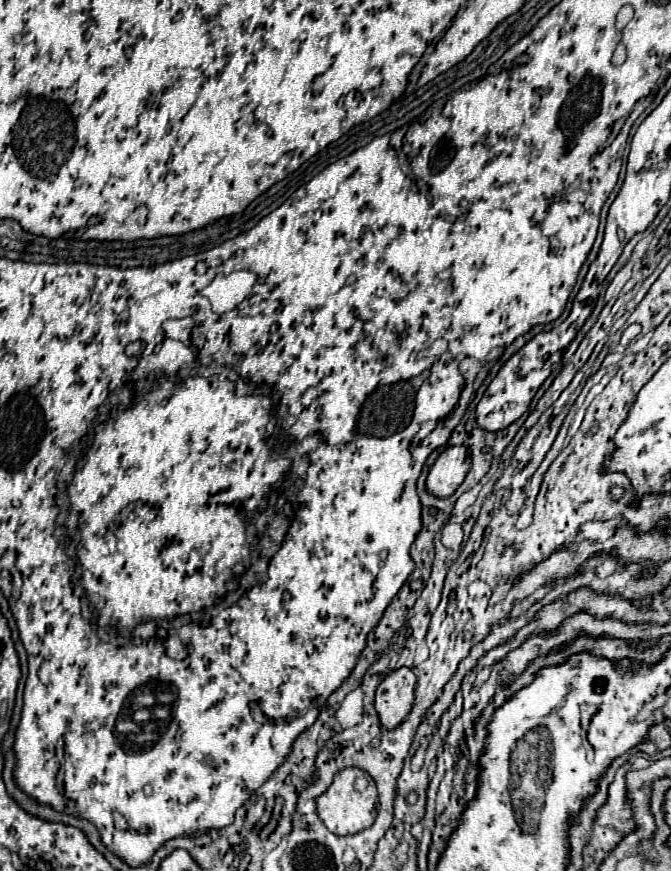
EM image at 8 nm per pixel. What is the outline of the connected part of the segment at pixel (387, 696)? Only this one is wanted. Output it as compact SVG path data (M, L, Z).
M399 668L385 676L375 694L375 708L383 730L395 730L411 712L415 702L415 674L409 668Z

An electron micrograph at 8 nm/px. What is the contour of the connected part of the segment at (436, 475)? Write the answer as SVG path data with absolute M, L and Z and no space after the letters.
M465 446L443 450L427 476L427 490L439 498L451 496L465 480L471 468L471 454Z

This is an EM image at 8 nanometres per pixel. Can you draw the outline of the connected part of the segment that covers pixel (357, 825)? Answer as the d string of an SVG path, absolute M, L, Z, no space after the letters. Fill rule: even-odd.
M345 768L345 770L341 770L335 776L333 784L329 786L329 790L317 798L319 818L337 836L351 836L351 834L363 832L369 826L373 826L375 816L377 816L377 806L379 806L379 800L377 800L375 782L373 782L371 776L367 776L367 772L363 772L359 768ZM357 778L365 778L367 780L367 790L355 790L355 780Z

